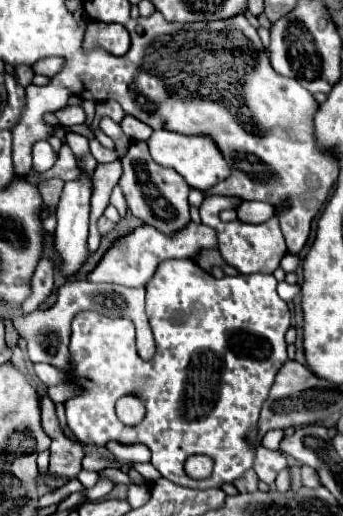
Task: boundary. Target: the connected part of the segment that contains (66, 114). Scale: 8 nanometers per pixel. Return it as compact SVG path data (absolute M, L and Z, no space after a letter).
M66 106L58 112L54 112L62 126L74 126L74 124L84 124L86 122L86 112L82 106Z

